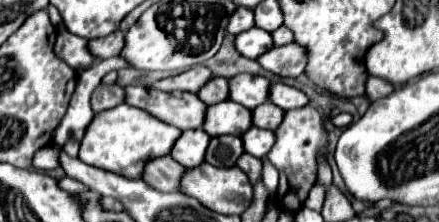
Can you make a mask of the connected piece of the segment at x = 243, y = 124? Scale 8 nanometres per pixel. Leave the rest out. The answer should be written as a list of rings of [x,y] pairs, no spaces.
[[[225,100],[207,108],[203,130],[209,136],[223,136],[223,134],[243,136],[243,132],[247,132],[247,128],[251,126],[253,126],[251,110],[243,108],[241,104],[235,104],[233,100]]]

